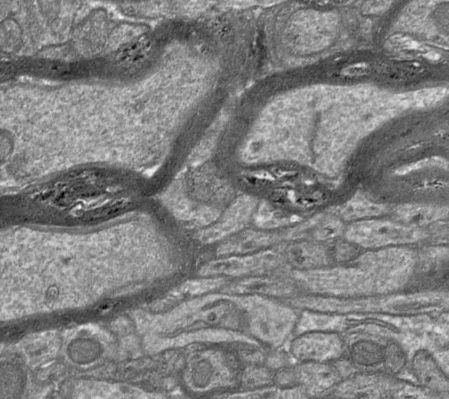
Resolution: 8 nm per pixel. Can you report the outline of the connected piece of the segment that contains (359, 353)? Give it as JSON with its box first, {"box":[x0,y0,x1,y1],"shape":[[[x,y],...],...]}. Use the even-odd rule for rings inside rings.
{"box":[342,333,406,375],"shape":[[[351,333],[342,338],[342,358],[350,361],[358,373],[395,375],[406,365],[404,352],[394,341],[367,333]]]}

